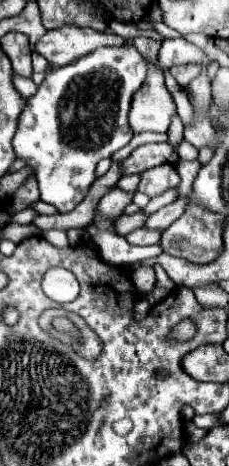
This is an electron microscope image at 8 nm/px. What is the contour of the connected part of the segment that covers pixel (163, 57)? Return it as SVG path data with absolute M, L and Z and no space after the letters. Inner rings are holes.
M164 39L162 47L158 51L158 59L156 65L160 71L170 69L172 65L182 65L182 63L210 63L210 59L204 55L202 49L198 49L196 45L188 43L186 39Z

